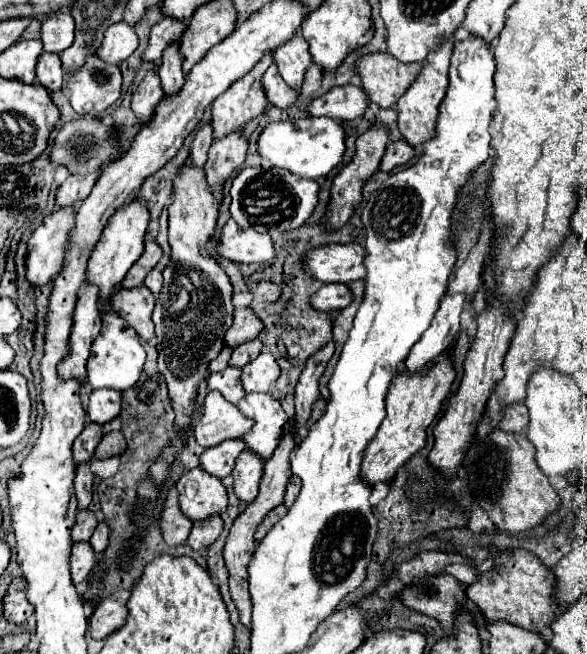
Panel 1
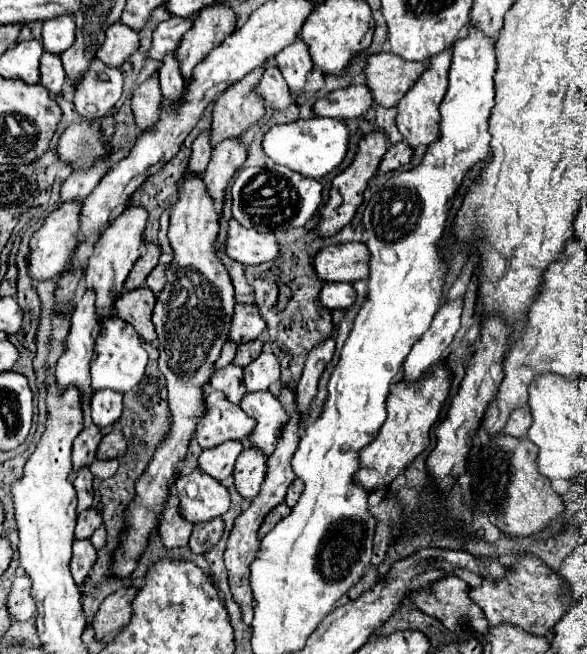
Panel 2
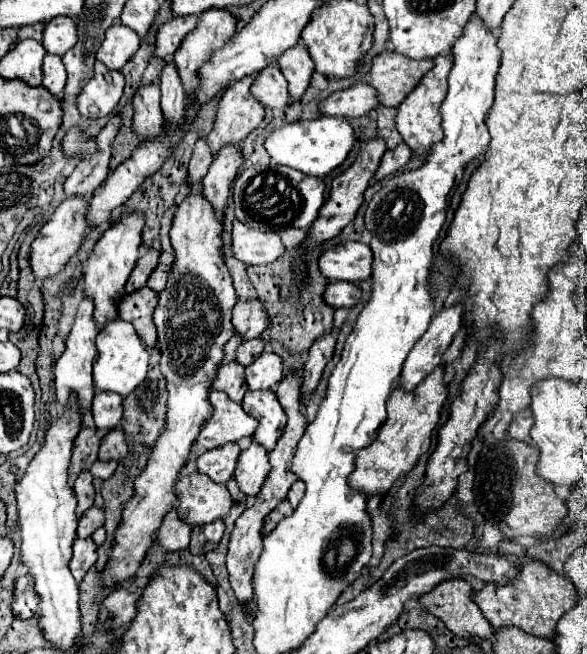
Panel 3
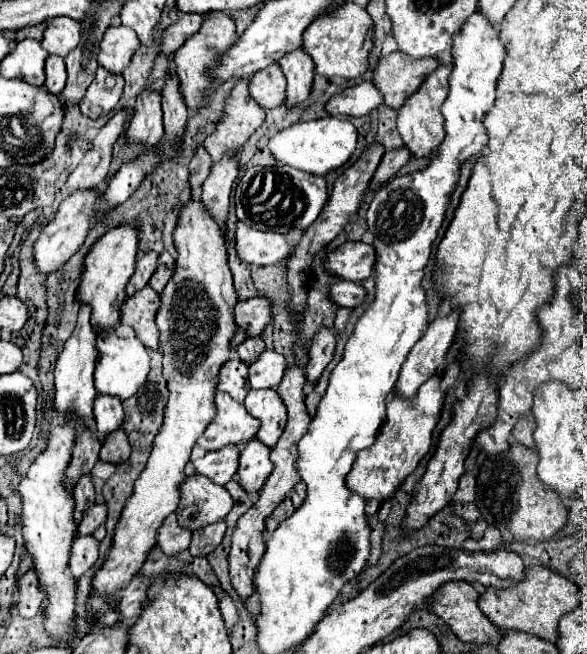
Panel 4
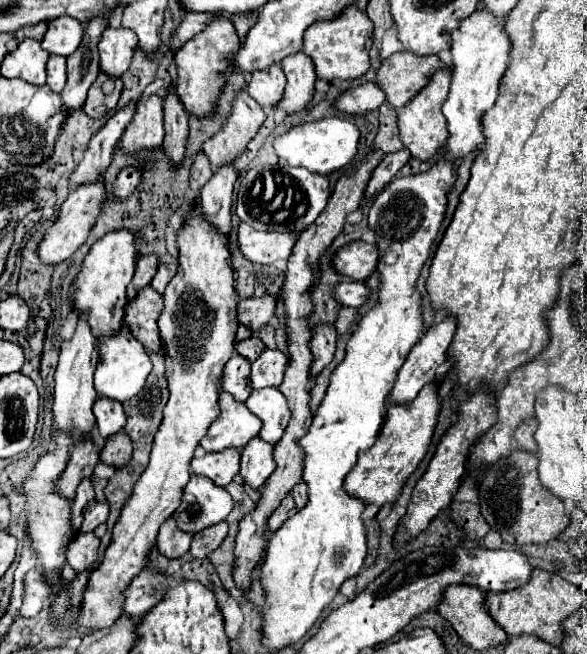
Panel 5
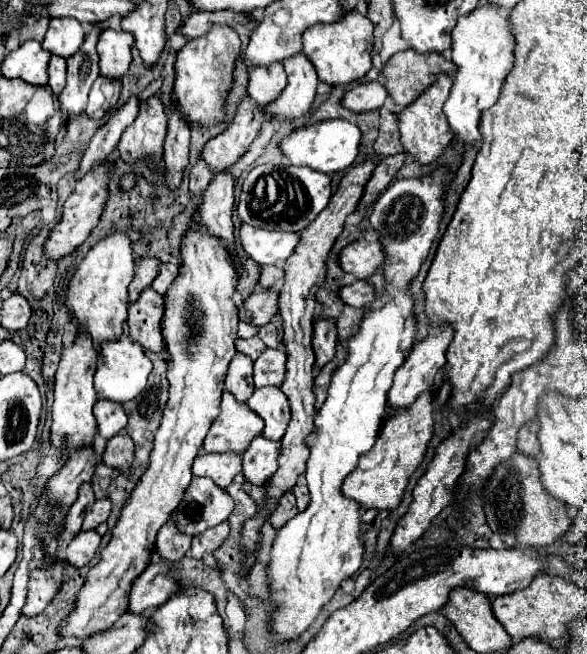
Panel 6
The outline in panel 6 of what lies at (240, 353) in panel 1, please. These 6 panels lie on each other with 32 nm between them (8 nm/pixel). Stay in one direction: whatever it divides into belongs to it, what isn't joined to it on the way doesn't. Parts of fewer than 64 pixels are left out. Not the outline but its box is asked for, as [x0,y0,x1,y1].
[236,336,266,360]

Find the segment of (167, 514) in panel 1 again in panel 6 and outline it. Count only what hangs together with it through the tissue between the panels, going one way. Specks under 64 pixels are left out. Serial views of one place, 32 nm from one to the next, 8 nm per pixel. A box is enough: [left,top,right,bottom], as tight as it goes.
[156,520,192,562]

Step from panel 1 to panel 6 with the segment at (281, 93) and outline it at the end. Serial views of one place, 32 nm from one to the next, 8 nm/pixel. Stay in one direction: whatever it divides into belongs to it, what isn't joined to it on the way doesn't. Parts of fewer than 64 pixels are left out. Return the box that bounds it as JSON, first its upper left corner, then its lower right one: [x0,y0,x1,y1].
[248,62,286,106]

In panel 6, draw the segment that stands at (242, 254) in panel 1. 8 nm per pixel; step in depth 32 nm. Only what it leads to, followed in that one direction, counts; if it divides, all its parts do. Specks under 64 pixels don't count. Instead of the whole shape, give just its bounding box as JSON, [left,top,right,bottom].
[240,224,300,266]

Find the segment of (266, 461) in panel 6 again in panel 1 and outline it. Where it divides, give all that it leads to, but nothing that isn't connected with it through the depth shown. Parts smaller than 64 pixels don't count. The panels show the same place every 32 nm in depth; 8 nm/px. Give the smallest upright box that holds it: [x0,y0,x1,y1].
[232,450,264,504]

